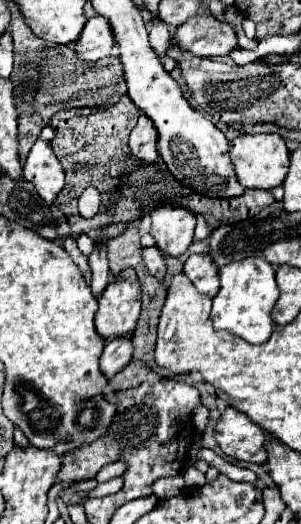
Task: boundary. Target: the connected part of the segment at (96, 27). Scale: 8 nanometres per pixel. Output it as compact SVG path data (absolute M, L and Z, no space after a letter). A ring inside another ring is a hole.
M93 16L87 20L83 32L75 42L69 44L69 48L77 54L79 60L95 62L111 54L115 40L111 34L111 26L103 16Z

